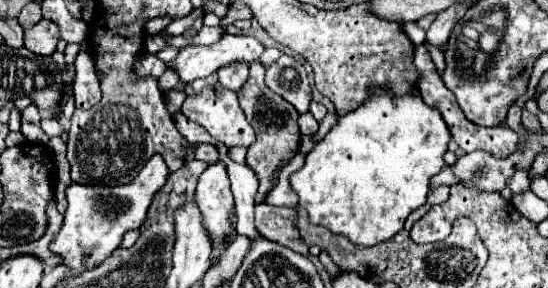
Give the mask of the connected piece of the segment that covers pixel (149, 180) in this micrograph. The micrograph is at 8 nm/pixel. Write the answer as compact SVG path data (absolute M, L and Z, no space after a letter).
M154 154L130 184L114 188L70 184L66 190L68 210L64 214L64 224L56 240L52 242L52 252L60 254L64 258L64 264L72 272L82 272L82 268L94 268L94 264L100 264L118 248L126 230L142 226L154 194L166 184L168 176L170 170L164 158L160 154Z

